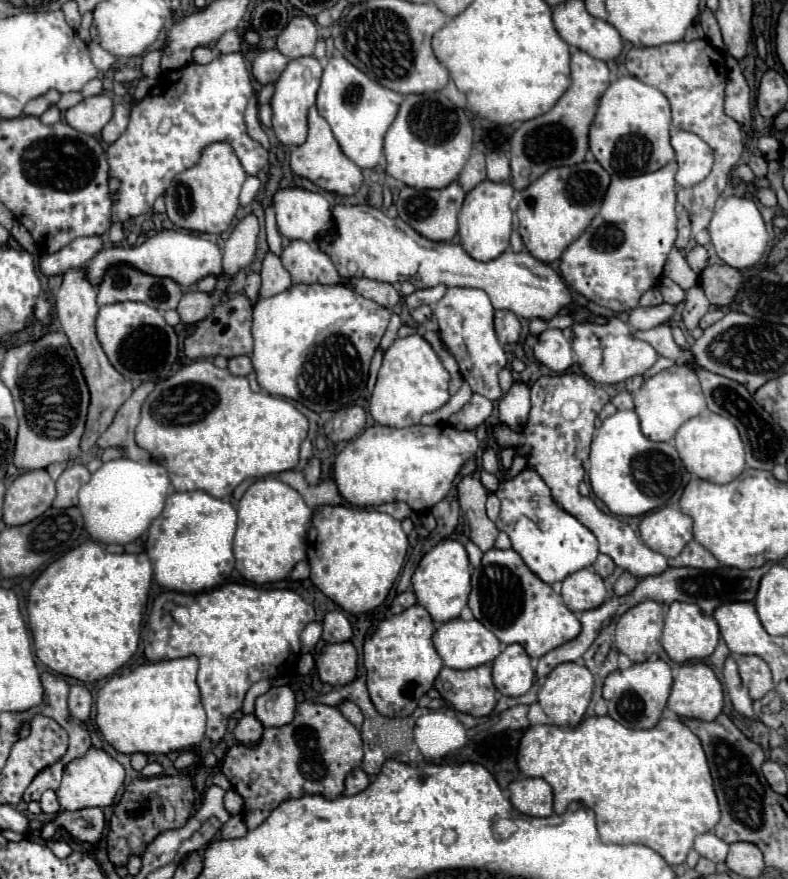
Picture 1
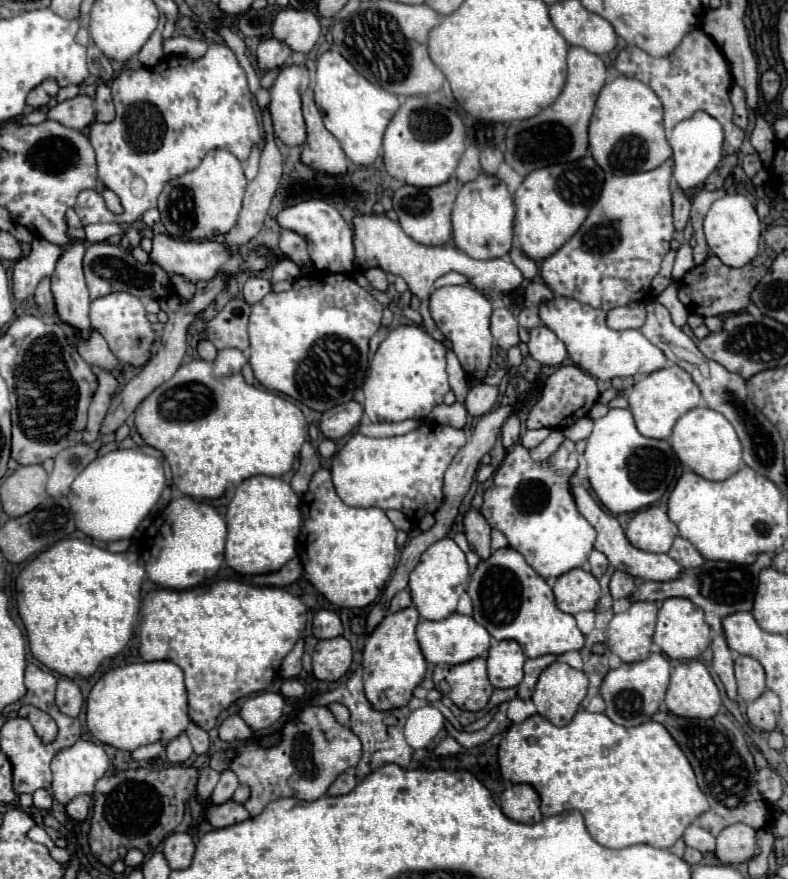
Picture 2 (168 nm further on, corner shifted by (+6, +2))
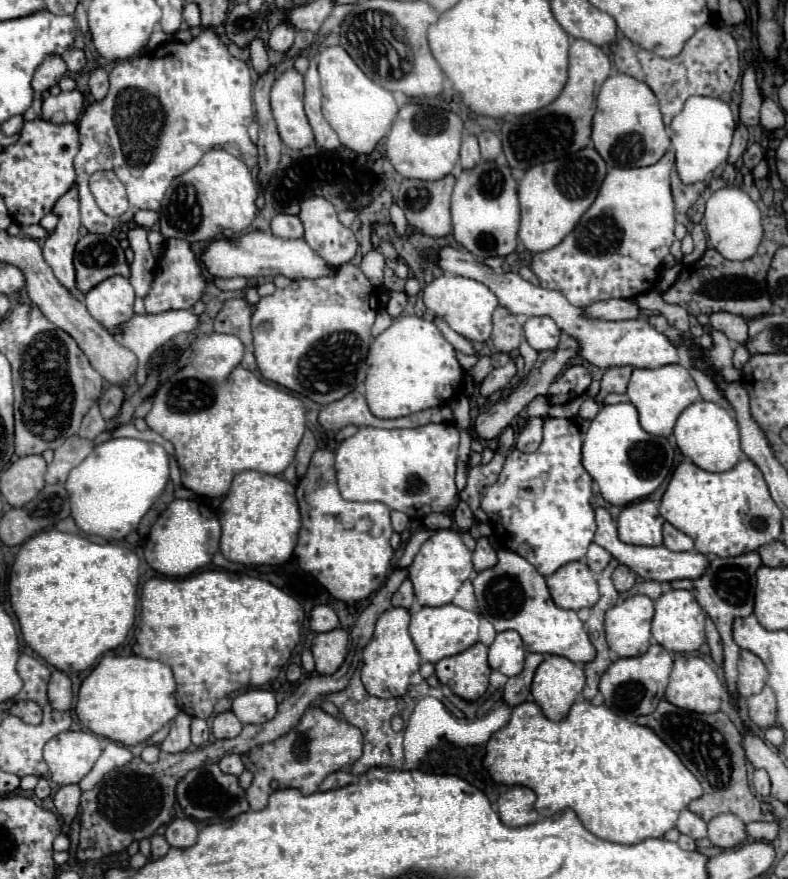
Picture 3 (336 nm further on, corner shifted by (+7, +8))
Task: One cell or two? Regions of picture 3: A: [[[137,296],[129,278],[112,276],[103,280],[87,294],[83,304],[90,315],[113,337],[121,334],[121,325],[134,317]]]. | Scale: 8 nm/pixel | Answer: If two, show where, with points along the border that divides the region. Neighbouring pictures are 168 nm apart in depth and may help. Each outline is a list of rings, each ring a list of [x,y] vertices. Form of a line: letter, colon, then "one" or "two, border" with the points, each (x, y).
A: one

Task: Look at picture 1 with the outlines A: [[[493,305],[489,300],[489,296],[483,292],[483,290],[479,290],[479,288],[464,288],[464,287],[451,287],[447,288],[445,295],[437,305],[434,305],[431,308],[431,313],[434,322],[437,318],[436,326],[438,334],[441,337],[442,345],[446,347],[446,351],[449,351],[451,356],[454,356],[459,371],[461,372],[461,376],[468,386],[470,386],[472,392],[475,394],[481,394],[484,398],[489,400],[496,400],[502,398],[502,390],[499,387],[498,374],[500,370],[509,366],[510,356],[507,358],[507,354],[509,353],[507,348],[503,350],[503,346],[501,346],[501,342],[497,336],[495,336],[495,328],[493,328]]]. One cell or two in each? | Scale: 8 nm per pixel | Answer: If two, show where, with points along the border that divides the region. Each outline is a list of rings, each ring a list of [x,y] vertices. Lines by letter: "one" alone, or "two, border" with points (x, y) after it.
A: one

